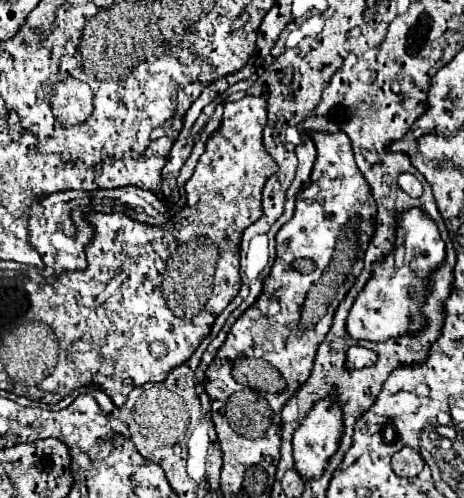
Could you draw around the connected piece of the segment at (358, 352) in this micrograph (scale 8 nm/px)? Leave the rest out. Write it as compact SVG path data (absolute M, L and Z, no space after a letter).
M352 346L348 350L348 360L346 364L350 368L364 368L368 366L374 366L378 360L378 354L374 350L368 350L368 348L362 348L362 346Z

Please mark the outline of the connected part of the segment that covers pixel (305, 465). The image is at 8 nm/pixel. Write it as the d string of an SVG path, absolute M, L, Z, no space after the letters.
M332 390L324 400L316 402L312 406L312 410L306 414L306 418L300 422L300 426L294 432L294 438L292 438L294 460L296 460L294 468L298 470L298 474L302 478L318 478L318 474L322 474L328 458L338 448L338 434L342 434L344 426L338 418L335 401L336 392Z

